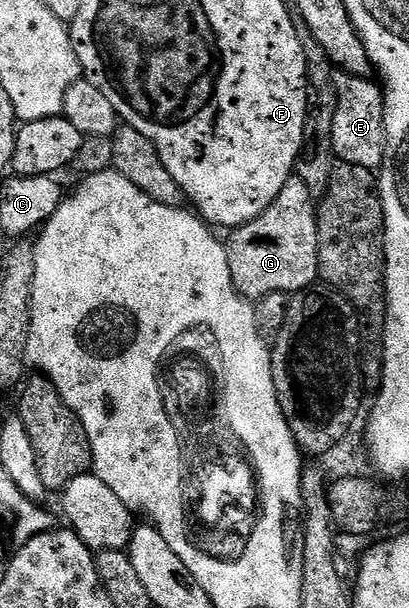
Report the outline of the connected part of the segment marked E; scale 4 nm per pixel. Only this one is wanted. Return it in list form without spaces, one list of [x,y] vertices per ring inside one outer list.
[[[339,74],[335,78],[336,93],[336,121],[332,121],[332,149],[341,162],[360,165],[364,169],[377,172],[382,165],[384,149],[386,148],[386,134],[384,133],[384,91],[373,78],[357,79],[354,75]]]

